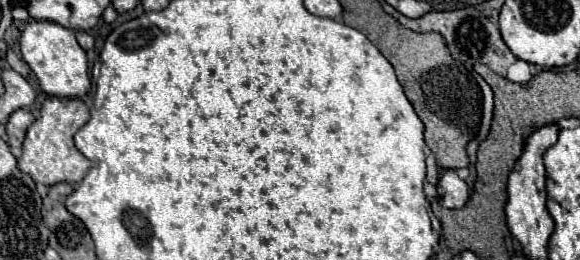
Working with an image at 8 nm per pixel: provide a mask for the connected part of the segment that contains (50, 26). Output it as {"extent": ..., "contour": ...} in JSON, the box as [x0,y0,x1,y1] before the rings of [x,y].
{"extent":[19,21,89,97],"contour":[[[29,21],[19,37],[19,51],[29,69],[37,75],[41,89],[53,97],[83,97],[89,87],[87,55],[75,39],[75,31],[53,21]]]}

